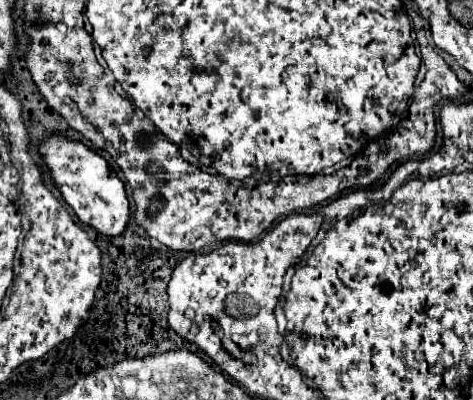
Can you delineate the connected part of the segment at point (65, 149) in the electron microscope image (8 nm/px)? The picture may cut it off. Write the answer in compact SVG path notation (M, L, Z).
M55 133L45 137L43 145L39 147L39 153L51 169L55 187L61 191L67 205L83 223L109 237L117 237L125 231L129 223L129 199L125 193L125 185L99 153L91 151L79 141L71 141Z

